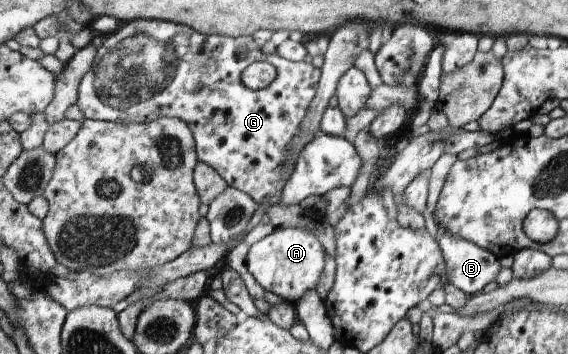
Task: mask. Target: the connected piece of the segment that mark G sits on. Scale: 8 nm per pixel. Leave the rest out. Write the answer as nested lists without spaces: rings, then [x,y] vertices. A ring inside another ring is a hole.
[[[161,19],[129,21],[113,34],[103,37],[94,68],[79,85],[77,106],[84,118],[109,122],[143,124],[165,117],[177,118],[193,131],[198,162],[213,167],[228,186],[249,194],[259,204],[278,206],[285,183],[293,171],[286,171],[286,154],[289,153],[286,148],[294,140],[299,125],[310,110],[311,101],[318,92],[322,70],[303,60],[293,62],[279,55],[263,55],[260,50],[252,36],[233,38],[201,34],[187,25]],[[242,48],[247,52],[244,59],[237,56]],[[256,62],[268,62],[275,67],[277,77],[269,87],[249,89],[240,79],[245,67]]]

